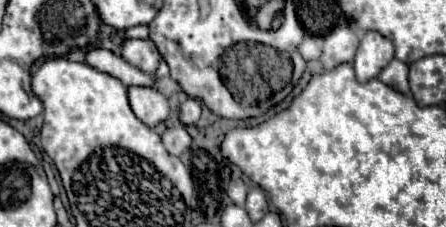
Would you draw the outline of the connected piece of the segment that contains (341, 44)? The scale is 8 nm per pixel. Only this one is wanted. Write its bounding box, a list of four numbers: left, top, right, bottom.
[321,26,359,70]

